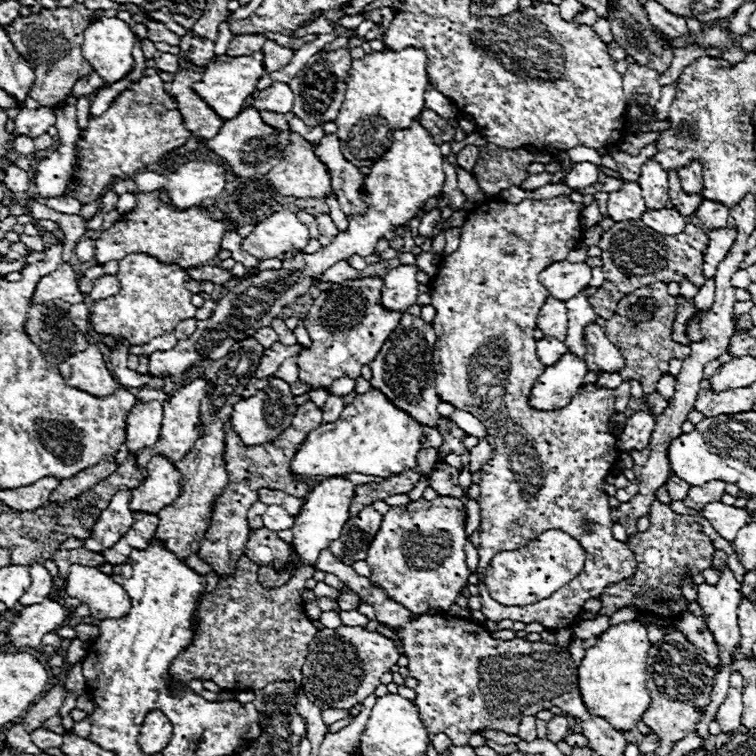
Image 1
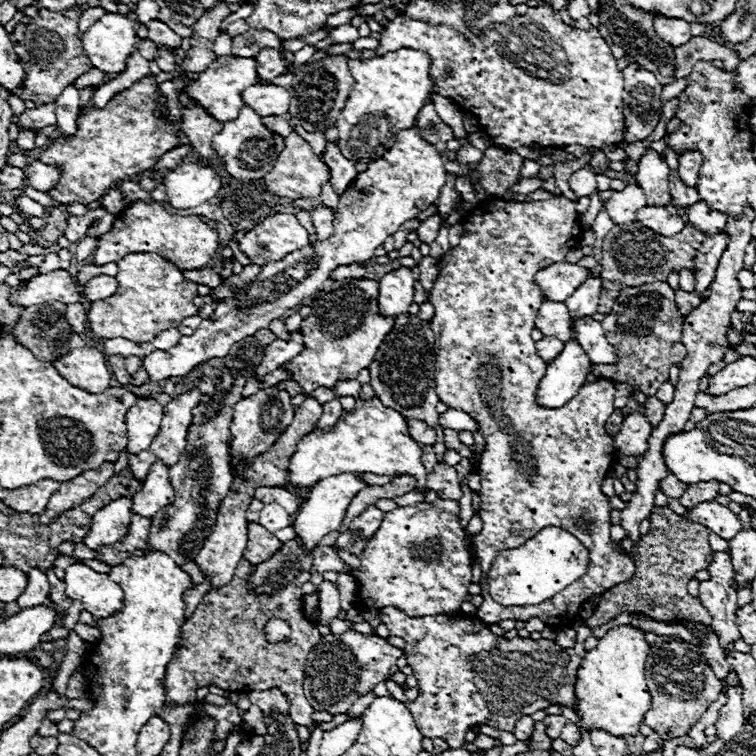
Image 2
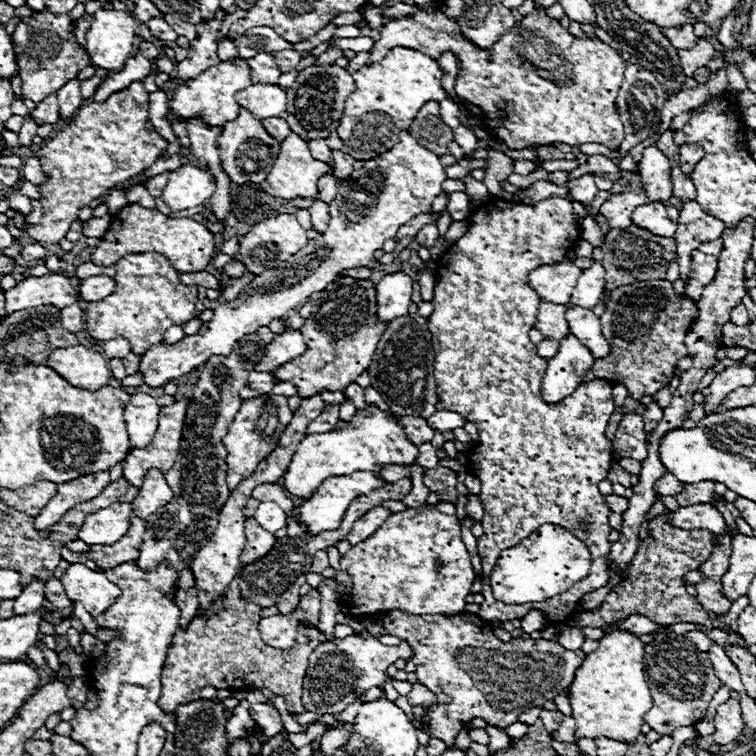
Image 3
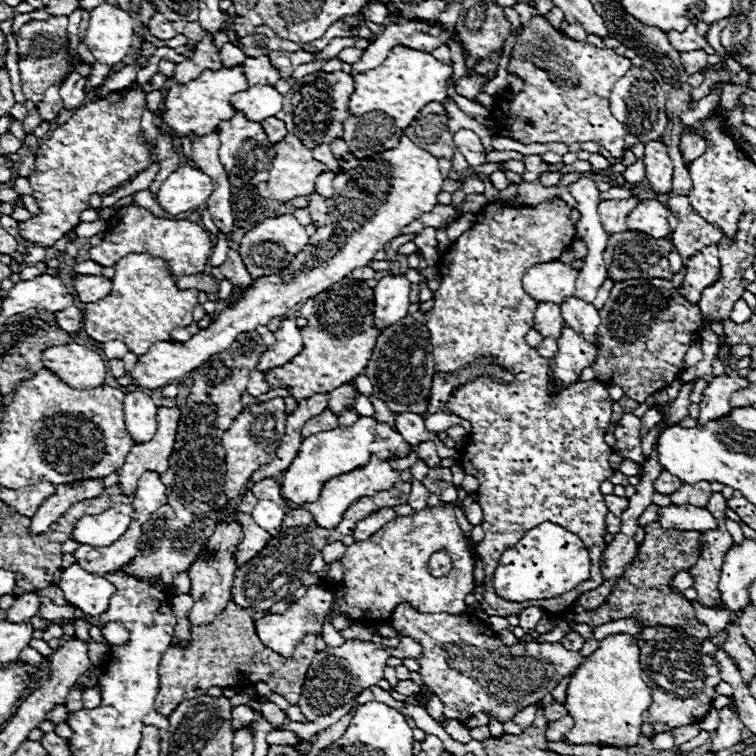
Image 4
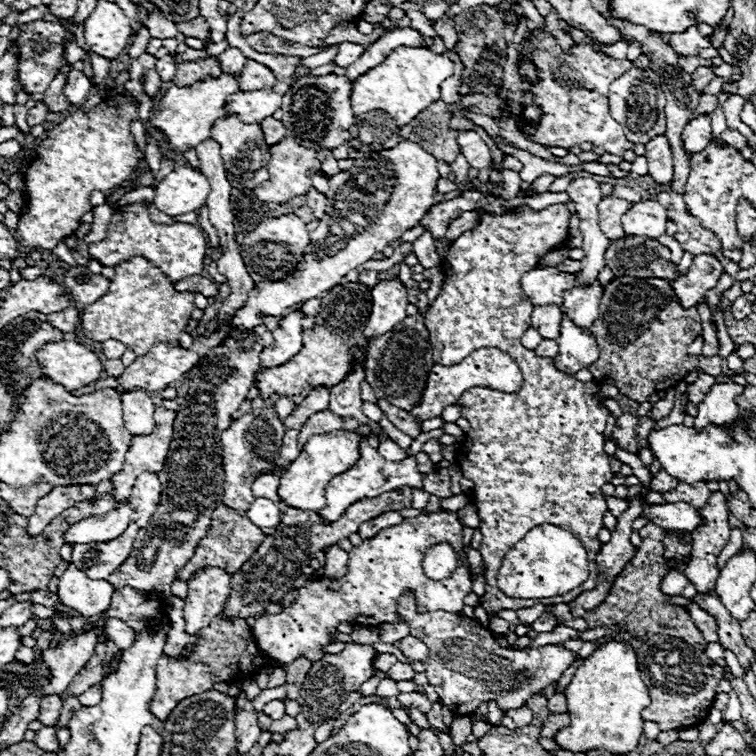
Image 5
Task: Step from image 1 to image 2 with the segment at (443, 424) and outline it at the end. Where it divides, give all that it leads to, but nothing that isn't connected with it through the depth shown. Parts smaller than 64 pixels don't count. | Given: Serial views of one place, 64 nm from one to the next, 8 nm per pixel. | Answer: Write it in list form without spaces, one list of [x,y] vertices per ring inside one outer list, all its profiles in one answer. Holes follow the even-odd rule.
[[[444,428],[444,442],[446,442],[446,448],[456,450],[456,452],[458,452],[460,456],[464,456],[464,458],[470,458],[470,448],[464,446],[464,444],[458,440],[458,432],[456,432],[456,430]]]

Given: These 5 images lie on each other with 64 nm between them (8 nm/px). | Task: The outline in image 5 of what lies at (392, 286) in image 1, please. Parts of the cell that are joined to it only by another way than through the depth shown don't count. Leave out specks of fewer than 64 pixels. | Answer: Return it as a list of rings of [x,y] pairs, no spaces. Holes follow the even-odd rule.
[[[382,280],[372,288],[372,310],[364,328],[368,342],[390,332],[406,318],[406,286],[400,280]]]

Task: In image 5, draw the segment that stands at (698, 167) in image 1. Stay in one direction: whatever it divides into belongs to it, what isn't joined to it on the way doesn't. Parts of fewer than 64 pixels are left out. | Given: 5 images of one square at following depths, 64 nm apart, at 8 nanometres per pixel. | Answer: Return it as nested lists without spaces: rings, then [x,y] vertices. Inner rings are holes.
[[[700,114],[698,118],[690,120],[684,126],[682,140],[684,140],[684,148],[690,156],[696,152],[702,152],[710,144],[710,130],[712,130],[710,128],[710,114]]]

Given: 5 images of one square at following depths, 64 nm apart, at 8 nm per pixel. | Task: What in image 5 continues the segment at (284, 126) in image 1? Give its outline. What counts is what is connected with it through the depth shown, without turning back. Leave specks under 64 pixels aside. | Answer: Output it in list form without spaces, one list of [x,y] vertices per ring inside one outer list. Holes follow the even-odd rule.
[[[272,116],[266,118],[266,120],[262,120],[260,126],[262,126],[262,132],[264,132],[264,138],[266,138],[266,144],[268,146],[280,142],[286,136],[286,130],[284,130],[282,122],[280,120],[274,120]]]

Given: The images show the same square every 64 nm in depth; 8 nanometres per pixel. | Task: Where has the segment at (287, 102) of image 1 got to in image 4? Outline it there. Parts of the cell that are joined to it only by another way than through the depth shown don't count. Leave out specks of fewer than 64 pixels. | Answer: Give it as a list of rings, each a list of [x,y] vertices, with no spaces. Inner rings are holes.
[[[254,86],[234,94],[230,100],[232,108],[236,108],[236,112],[244,112],[252,122],[262,122],[282,110],[282,94],[274,86]]]

